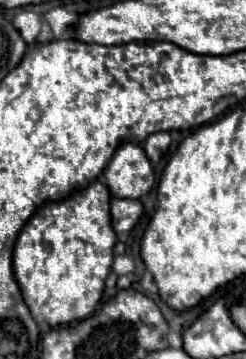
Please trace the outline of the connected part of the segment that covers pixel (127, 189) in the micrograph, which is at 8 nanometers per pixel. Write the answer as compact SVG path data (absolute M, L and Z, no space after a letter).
M126 143L116 149L108 167L104 169L106 185L114 197L138 199L154 185L152 165L144 149L136 143Z

